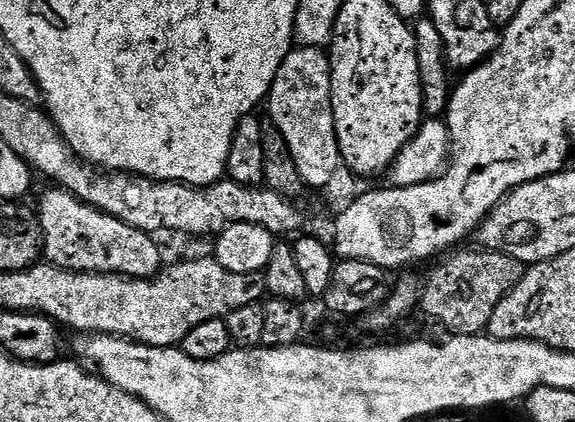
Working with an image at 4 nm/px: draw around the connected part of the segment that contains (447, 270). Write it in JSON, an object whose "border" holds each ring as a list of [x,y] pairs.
{"border":[[[478,251],[448,256],[444,265],[439,265],[427,281],[421,285],[421,309],[424,309],[439,325],[444,325],[448,334],[456,337],[477,337],[486,330],[493,319],[493,311],[501,299],[523,278],[523,262],[504,253]]]}

